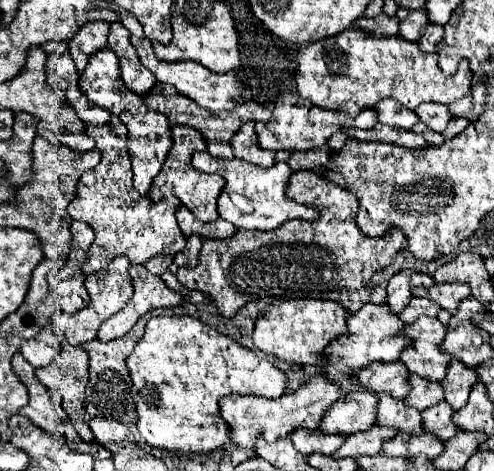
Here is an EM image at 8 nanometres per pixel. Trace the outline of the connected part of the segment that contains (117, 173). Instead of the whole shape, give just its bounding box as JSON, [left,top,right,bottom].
[67,127,185,273]

